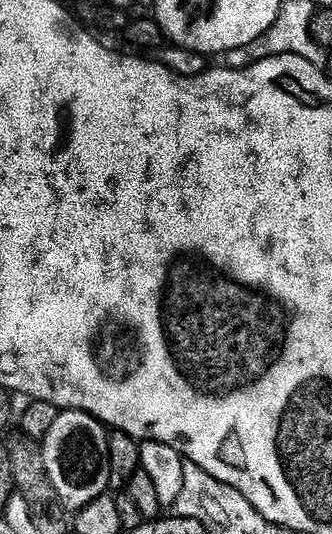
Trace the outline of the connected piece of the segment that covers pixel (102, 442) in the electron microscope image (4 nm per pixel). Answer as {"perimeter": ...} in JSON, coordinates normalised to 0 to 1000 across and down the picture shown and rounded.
{"perimeter":[[[244,768],[178,770],[172,787],[139,809],[127,826],[139,884],[196,957],[244,955],[259,944],[271,944],[271,936],[295,936],[328,923],[340,908],[325,837],[328,811],[328,800],[298,790],[280,775]]]}

